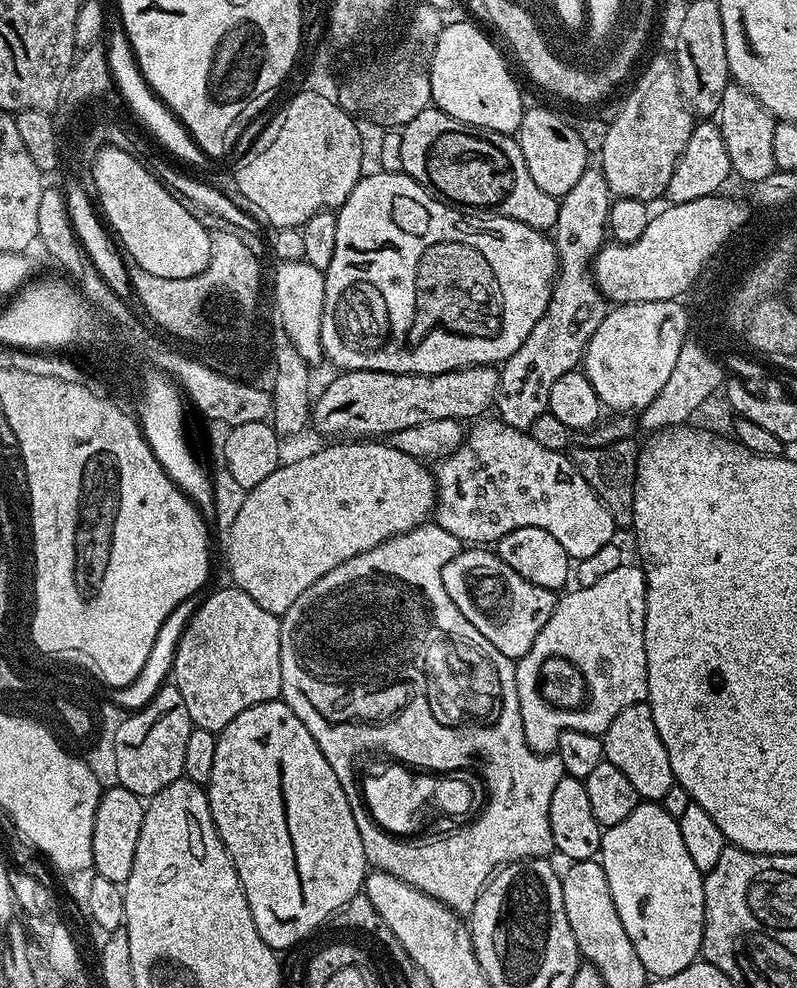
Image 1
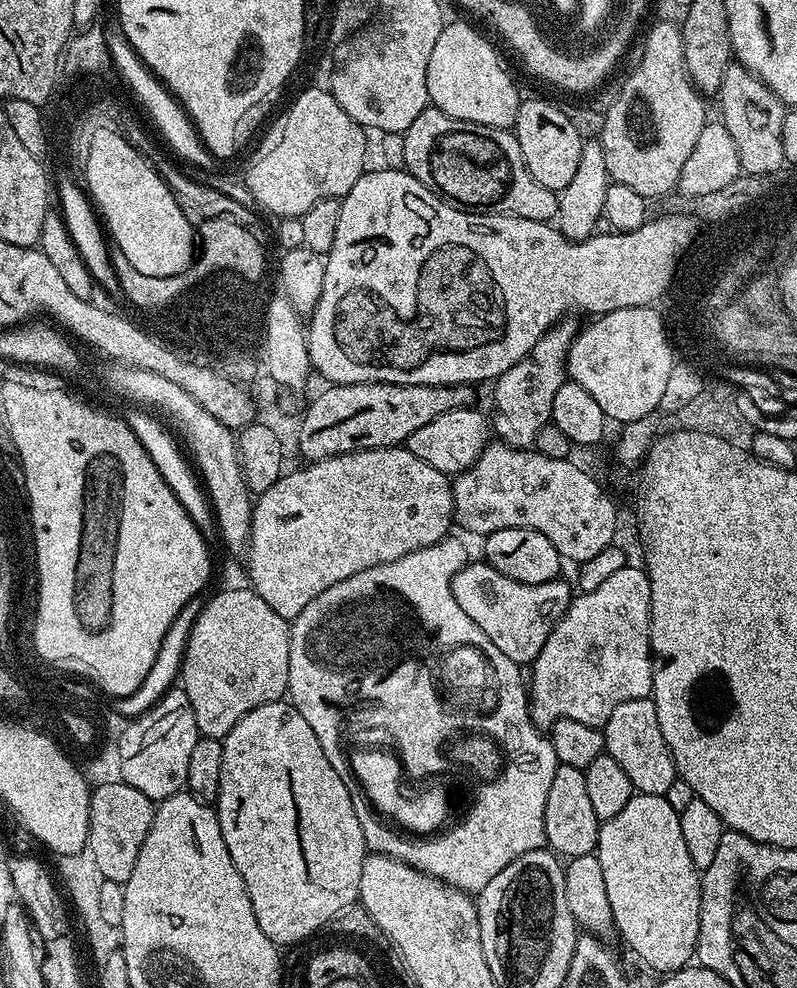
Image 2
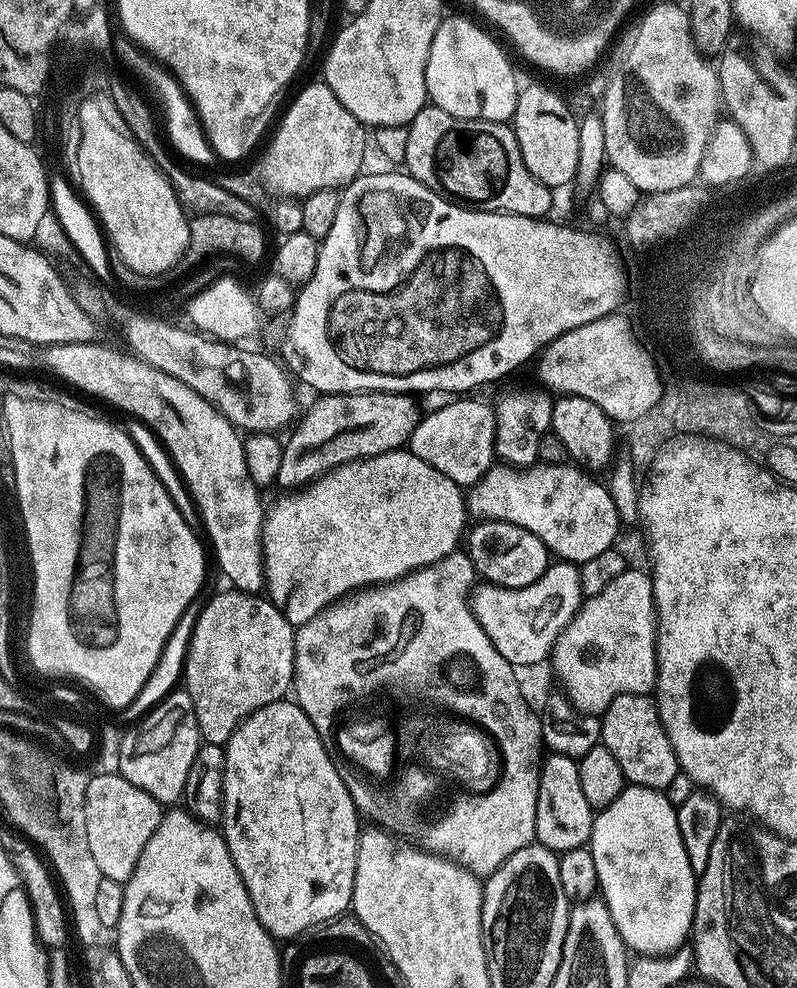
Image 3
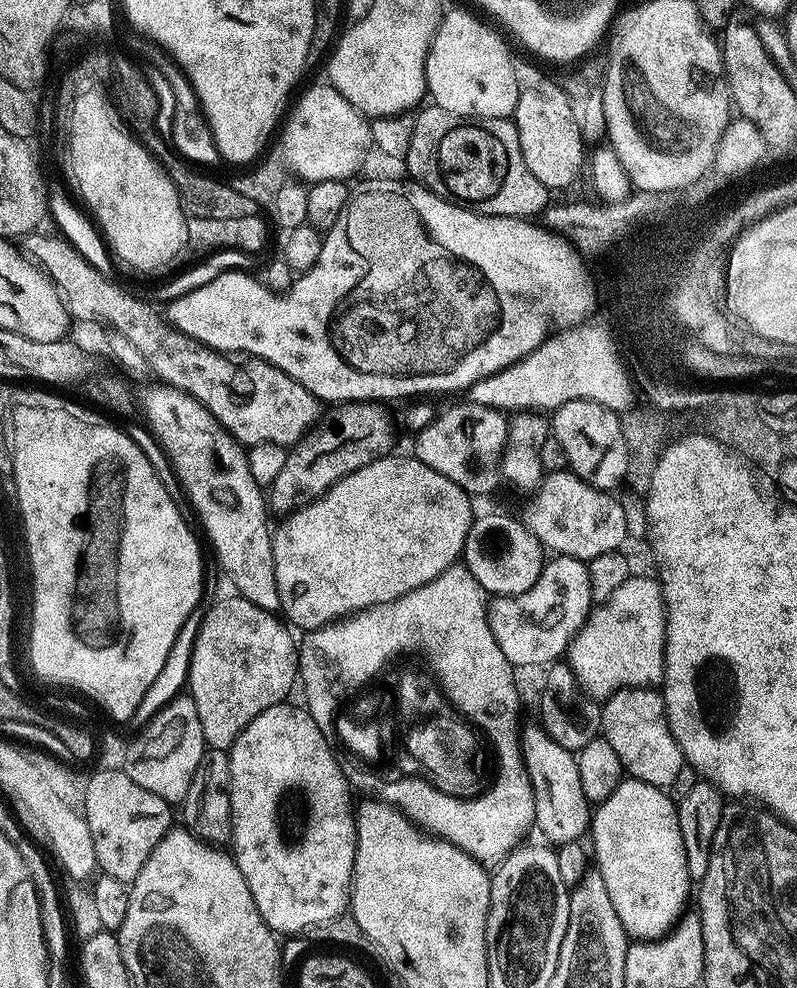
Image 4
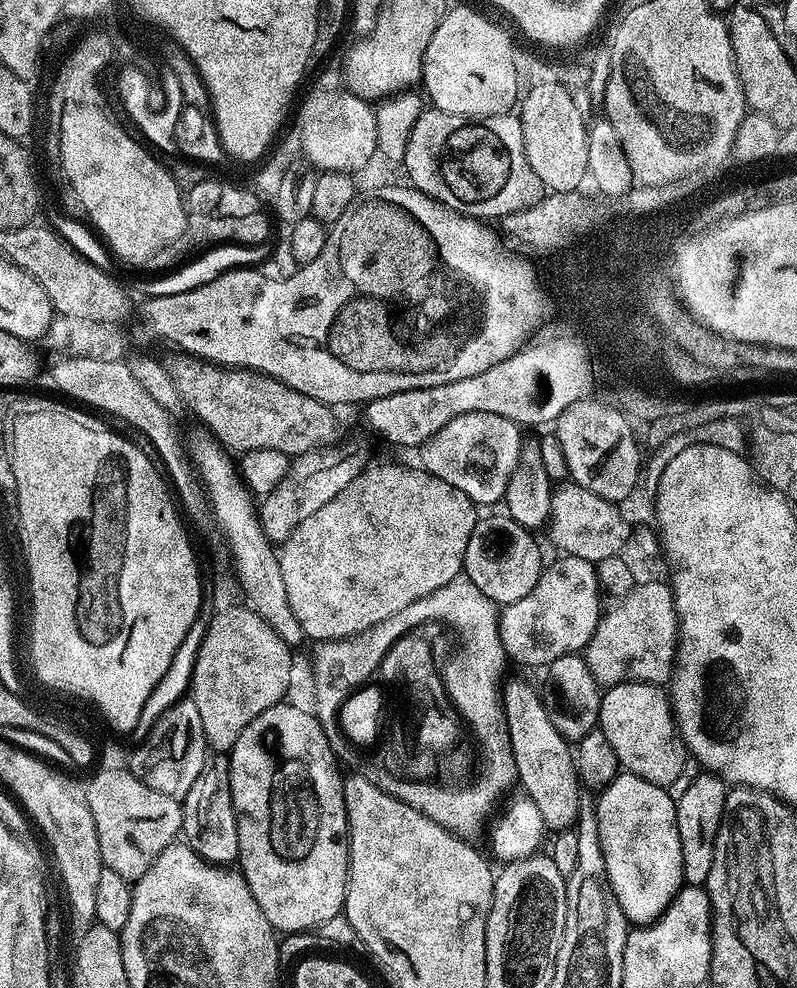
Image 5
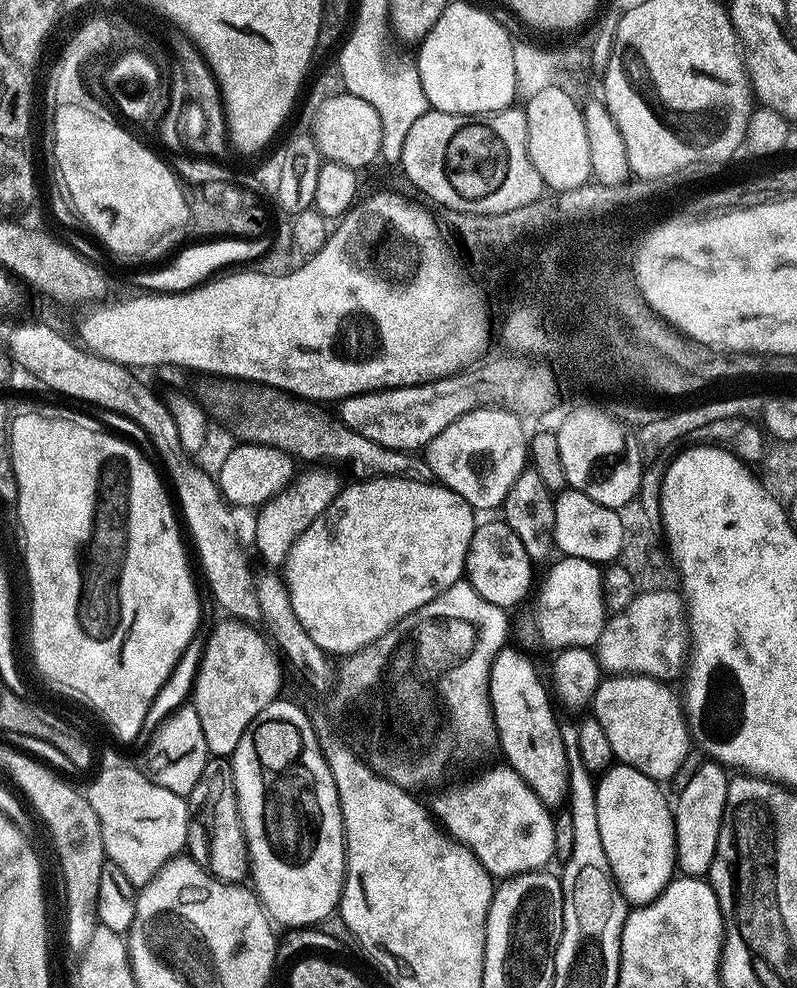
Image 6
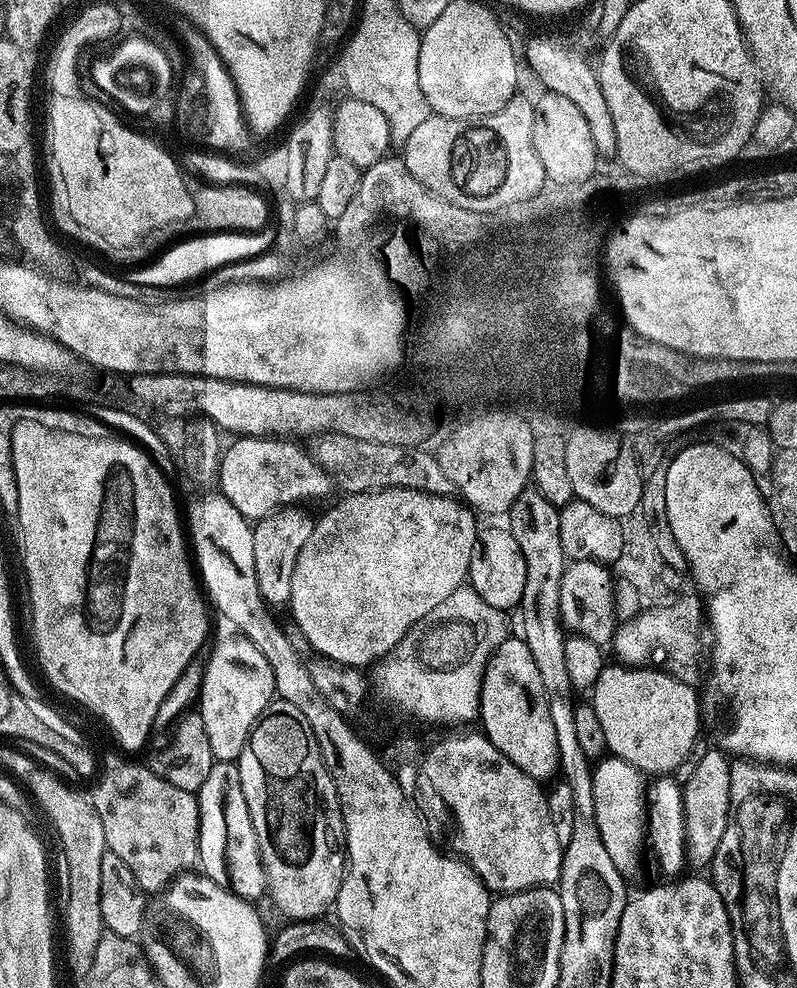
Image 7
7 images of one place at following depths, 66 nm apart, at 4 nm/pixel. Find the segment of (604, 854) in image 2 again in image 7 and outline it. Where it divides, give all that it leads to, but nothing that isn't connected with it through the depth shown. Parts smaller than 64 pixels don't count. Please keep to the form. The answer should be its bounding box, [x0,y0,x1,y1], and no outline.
[592,758,646,874]

